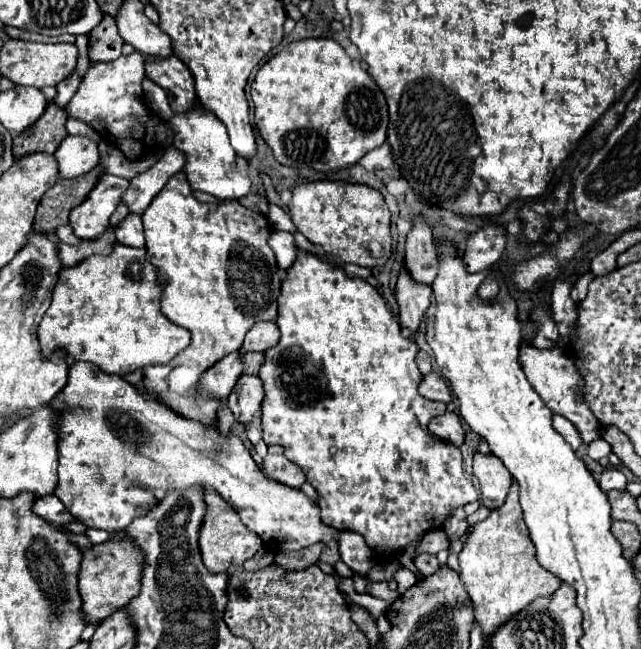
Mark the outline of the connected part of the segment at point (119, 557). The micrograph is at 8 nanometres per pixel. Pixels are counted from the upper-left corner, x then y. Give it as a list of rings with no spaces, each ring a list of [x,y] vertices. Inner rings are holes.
[[[113,536],[107,542],[85,550],[79,572],[79,592],[83,598],[81,608],[87,622],[99,624],[115,610],[127,606],[127,602],[131,602],[135,594],[139,594],[141,570],[143,570],[143,550],[139,550],[139,546],[135,546],[135,542],[131,542],[131,538],[127,536]]]

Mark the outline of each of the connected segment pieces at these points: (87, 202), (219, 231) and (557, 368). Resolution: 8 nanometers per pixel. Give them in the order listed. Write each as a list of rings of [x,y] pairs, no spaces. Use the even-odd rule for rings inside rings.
[[[113,174],[99,176],[95,188],[87,198],[71,210],[69,224],[77,238],[97,238],[107,226],[109,218],[121,202],[123,190],[127,190],[129,180]]]
[[[183,172],[169,178],[143,214],[147,262],[157,270],[163,284],[161,310],[177,326],[191,332],[191,344],[169,364],[143,368],[143,384],[175,412],[215,422],[221,402],[193,398],[199,376],[217,360],[241,350],[247,330],[259,320],[275,320],[281,274],[267,246],[271,234],[263,214],[241,206],[237,200],[217,204],[199,202]]]
[[[523,344],[519,360],[521,360],[521,366],[523,366],[529,382],[535,386],[537,394],[543,398],[543,402],[547,404],[547,408],[553,414],[559,414],[559,416],[565,416],[567,420],[571,420],[577,426],[577,430],[581,432],[585,444],[591,444],[593,440],[601,438],[599,422],[595,422],[595,416],[591,414],[587,402],[583,402],[583,378],[579,378],[579,370],[575,370],[575,362],[571,362],[571,358],[561,348],[539,350],[535,346]]]

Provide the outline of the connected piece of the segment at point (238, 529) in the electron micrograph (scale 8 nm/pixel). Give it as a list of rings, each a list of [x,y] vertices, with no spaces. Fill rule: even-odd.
[[[205,490],[205,518],[203,518],[203,526],[199,530],[199,550],[201,550],[201,558],[203,564],[207,566],[207,570],[211,572],[235,572],[237,568],[243,566],[245,560],[249,560],[261,546],[261,538],[247,530],[241,522],[239,516],[235,514],[235,510],[213,490]]]

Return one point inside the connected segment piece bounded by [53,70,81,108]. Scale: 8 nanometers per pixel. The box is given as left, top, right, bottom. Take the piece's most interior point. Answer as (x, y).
(67, 88)

